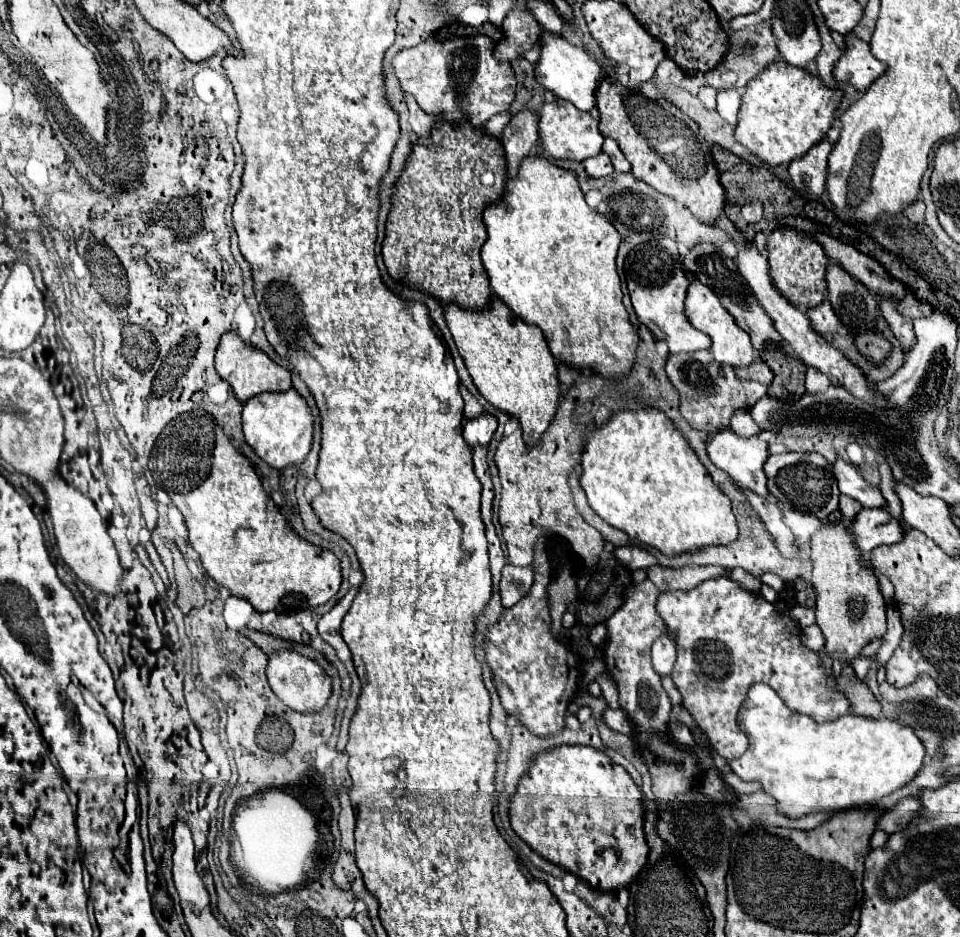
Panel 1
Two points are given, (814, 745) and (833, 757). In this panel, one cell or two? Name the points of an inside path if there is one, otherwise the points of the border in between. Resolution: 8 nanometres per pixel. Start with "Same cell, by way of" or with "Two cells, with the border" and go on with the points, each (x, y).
Same cell, by way of (822, 757)

